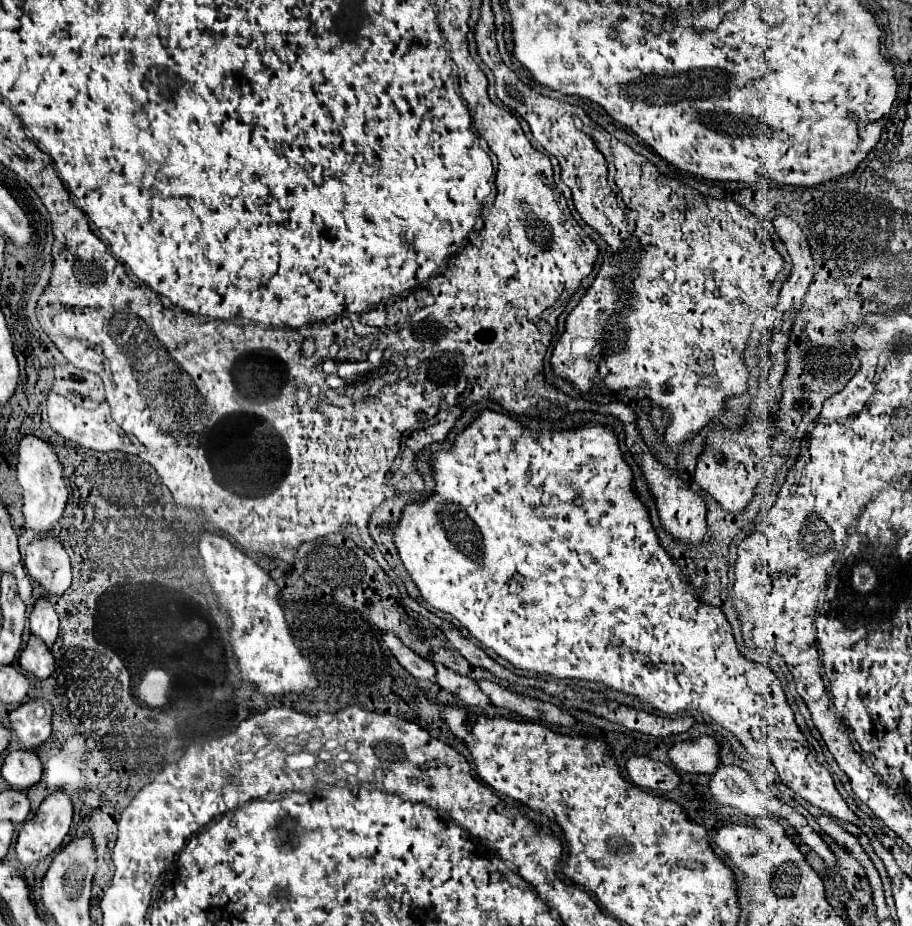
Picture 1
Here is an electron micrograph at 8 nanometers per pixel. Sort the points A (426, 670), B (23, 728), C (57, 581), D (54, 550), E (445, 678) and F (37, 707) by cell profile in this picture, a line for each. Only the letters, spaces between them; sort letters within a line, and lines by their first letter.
A
B F
C D
E

